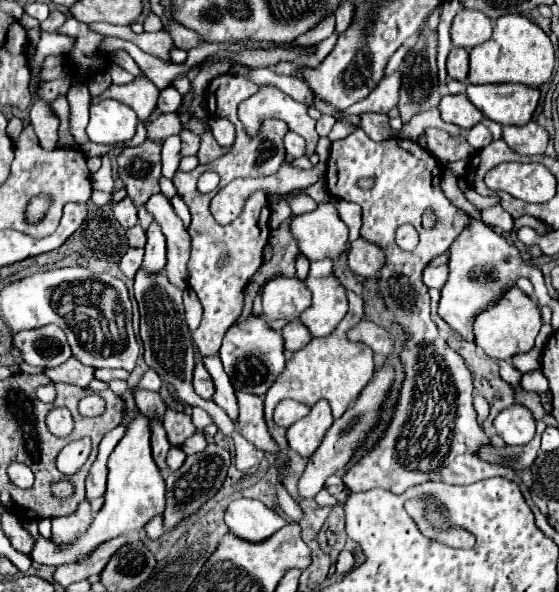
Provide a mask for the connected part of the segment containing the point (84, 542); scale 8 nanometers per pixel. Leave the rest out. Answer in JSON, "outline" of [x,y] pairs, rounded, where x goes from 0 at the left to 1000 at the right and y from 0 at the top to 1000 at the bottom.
{"outline":[[[249,701],[227,718],[224,738],[213,745],[213,752],[202,758],[195,769],[195,809],[191,809],[191,833],[188,833],[188,850],[184,856],[170,867],[163,890],[123,924],[109,924],[98,931],[91,924],[91,914],[73,907],[66,900],[66,880],[48,877],[41,880],[45,894],[55,900],[63,910],[55,944],[66,951],[84,951],[84,954],[109,954],[109,951],[131,951],[138,944],[152,944],[177,917],[213,907],[227,897],[252,897],[277,870],[292,867],[295,856],[295,809],[288,802],[288,792],[277,785],[274,769],[270,769],[270,752],[267,752],[267,721],[263,721],[263,704]]]}

